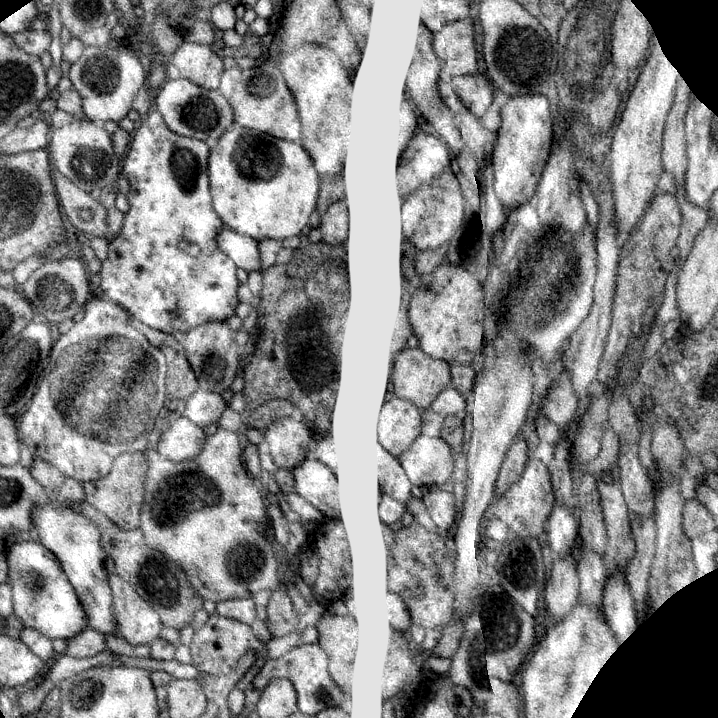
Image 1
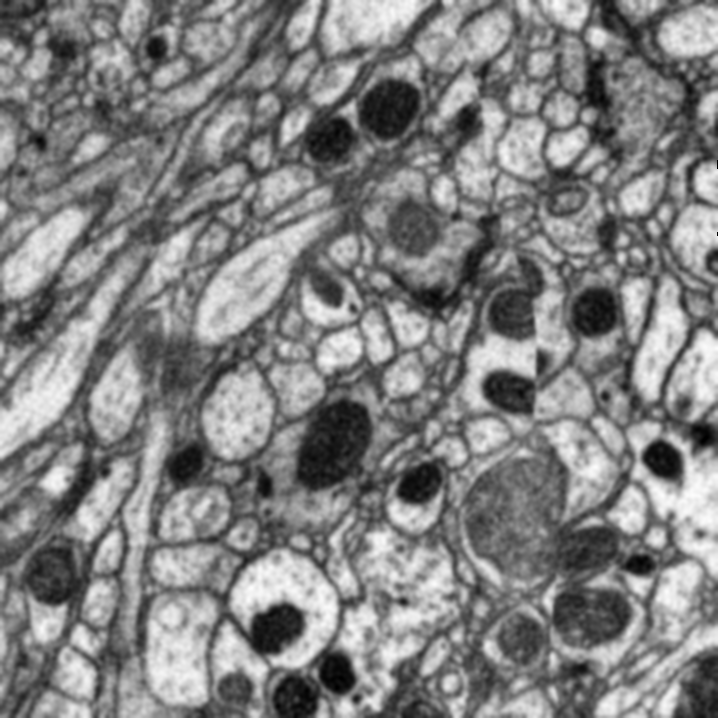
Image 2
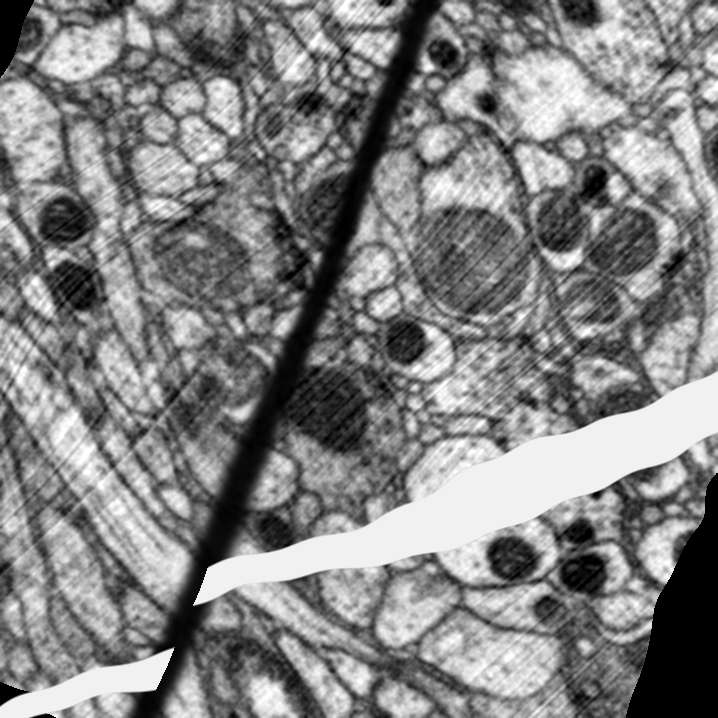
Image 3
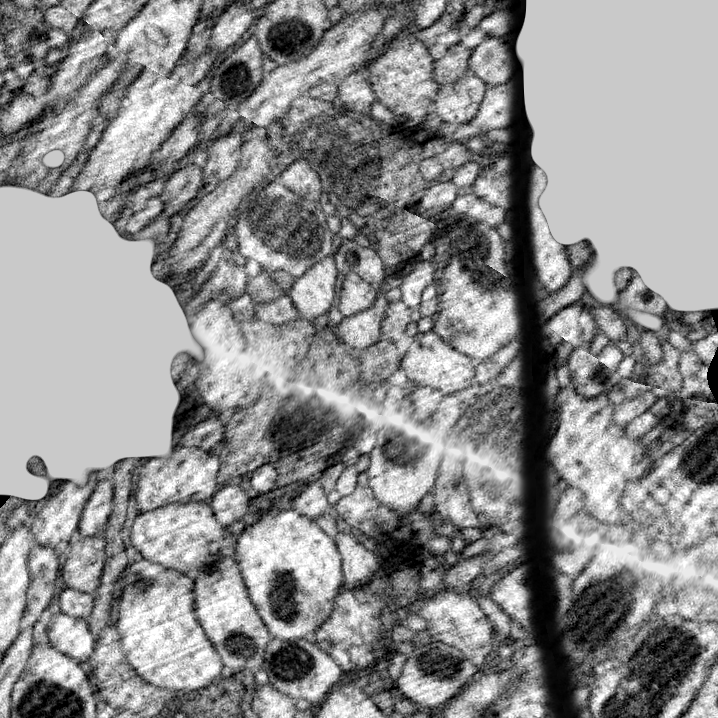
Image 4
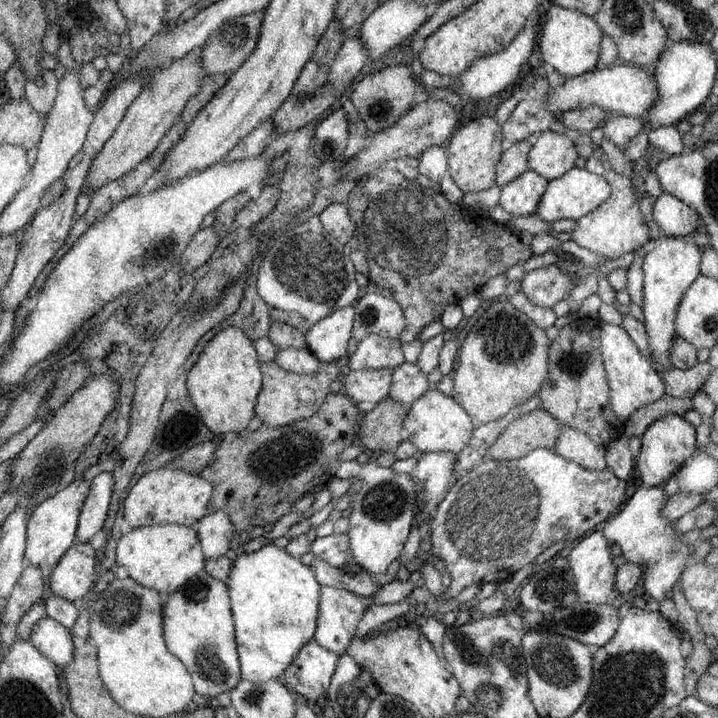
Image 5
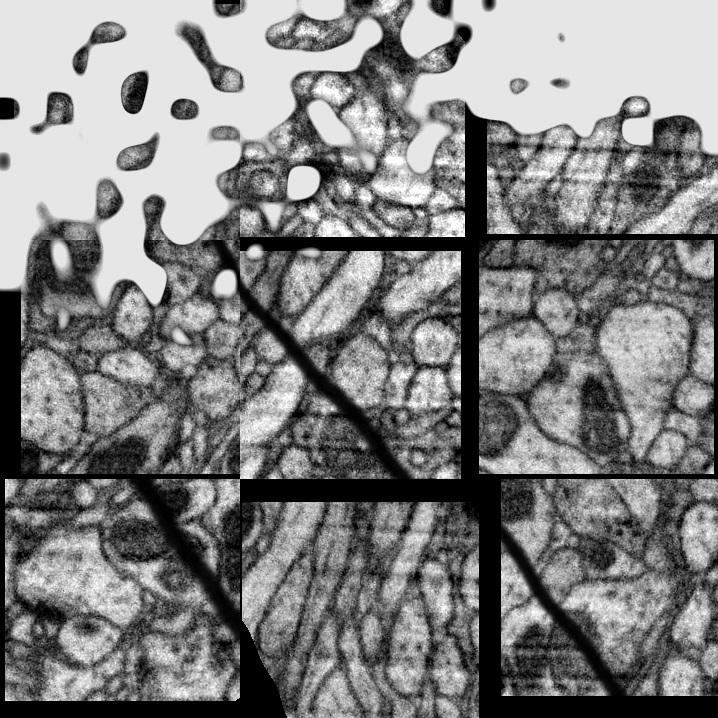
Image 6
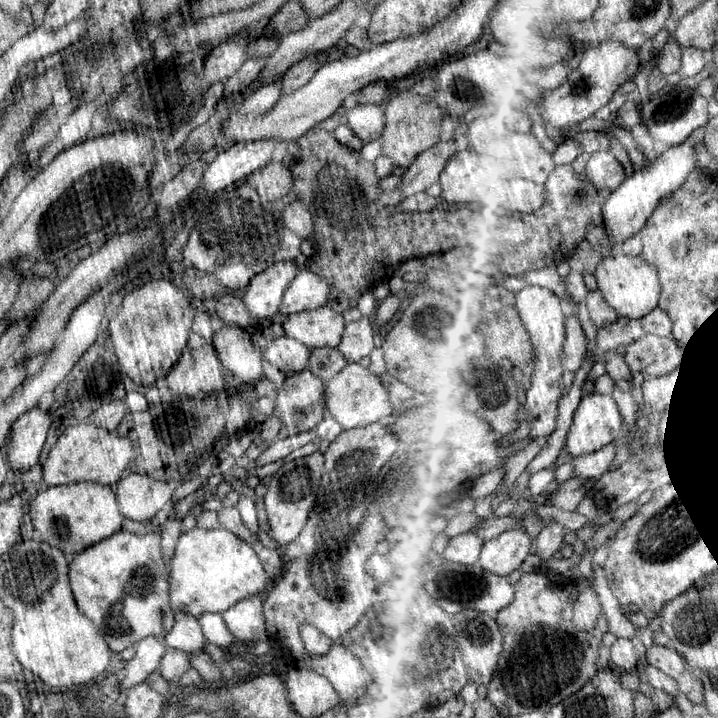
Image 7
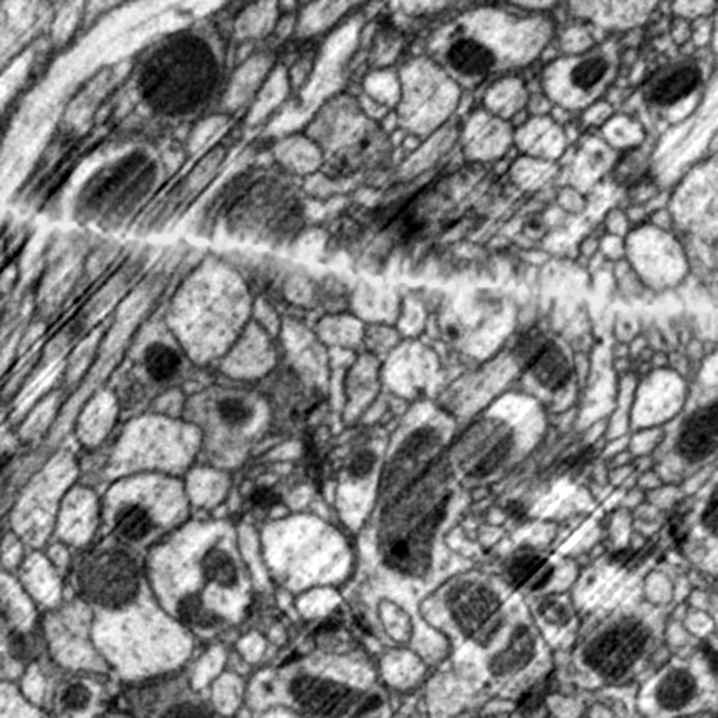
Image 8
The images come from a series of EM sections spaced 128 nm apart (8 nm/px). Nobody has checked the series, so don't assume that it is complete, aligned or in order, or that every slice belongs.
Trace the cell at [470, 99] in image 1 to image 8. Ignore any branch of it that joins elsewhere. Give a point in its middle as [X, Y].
[100, 415]

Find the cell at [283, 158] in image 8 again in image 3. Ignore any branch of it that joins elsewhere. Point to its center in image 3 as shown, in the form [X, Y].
[185, 325]

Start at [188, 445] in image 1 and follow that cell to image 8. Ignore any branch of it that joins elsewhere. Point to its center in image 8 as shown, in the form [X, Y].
[411, 371]

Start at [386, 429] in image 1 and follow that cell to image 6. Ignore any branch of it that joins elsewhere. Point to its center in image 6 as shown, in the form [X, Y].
[133, 315]

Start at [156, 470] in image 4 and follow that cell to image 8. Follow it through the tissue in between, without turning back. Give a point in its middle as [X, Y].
[150, 442]

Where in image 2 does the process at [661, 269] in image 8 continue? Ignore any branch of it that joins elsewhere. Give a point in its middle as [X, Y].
[706, 242]

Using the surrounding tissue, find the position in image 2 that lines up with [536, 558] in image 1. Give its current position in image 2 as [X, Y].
[314, 135]

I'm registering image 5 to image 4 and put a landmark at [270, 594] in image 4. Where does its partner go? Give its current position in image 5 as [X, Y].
[244, 625]

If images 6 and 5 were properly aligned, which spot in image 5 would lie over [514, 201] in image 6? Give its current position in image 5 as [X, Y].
[89, 96]

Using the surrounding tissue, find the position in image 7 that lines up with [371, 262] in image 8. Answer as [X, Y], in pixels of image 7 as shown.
[340, 287]

